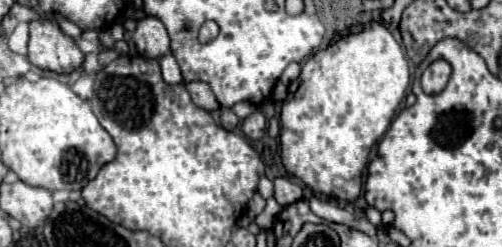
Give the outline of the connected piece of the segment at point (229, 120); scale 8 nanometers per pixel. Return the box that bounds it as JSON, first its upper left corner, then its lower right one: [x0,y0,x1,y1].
[221,109,239,131]

